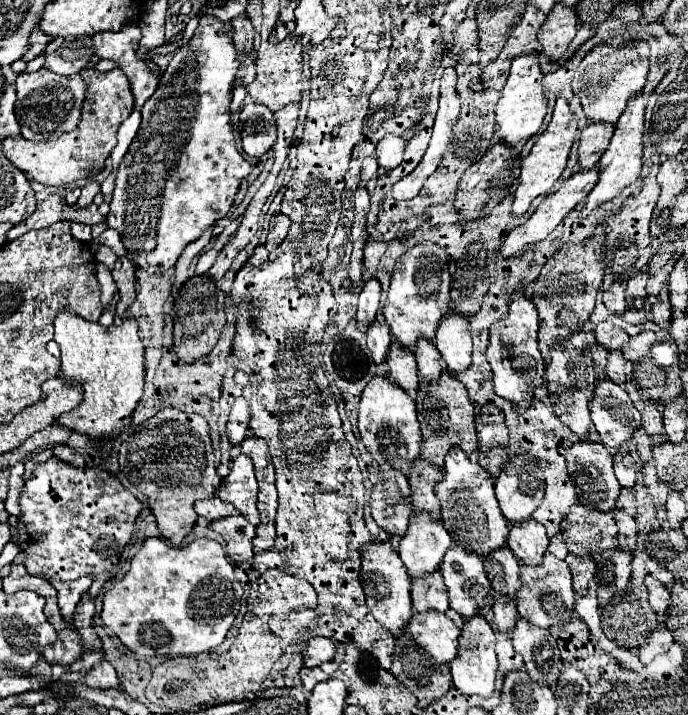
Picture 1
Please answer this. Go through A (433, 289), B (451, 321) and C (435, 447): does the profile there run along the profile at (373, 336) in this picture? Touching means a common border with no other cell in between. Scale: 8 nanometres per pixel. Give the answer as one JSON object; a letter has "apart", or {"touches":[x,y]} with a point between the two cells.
{"A":{"touches":[389,331]},"B":"apart","C":"apart"}

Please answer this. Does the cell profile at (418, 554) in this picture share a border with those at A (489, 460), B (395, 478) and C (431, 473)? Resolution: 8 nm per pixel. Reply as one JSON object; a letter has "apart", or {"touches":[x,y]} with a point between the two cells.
{"A":"apart","B":{"touches":[407,525]},"C":{"touches":[429,514]}}

